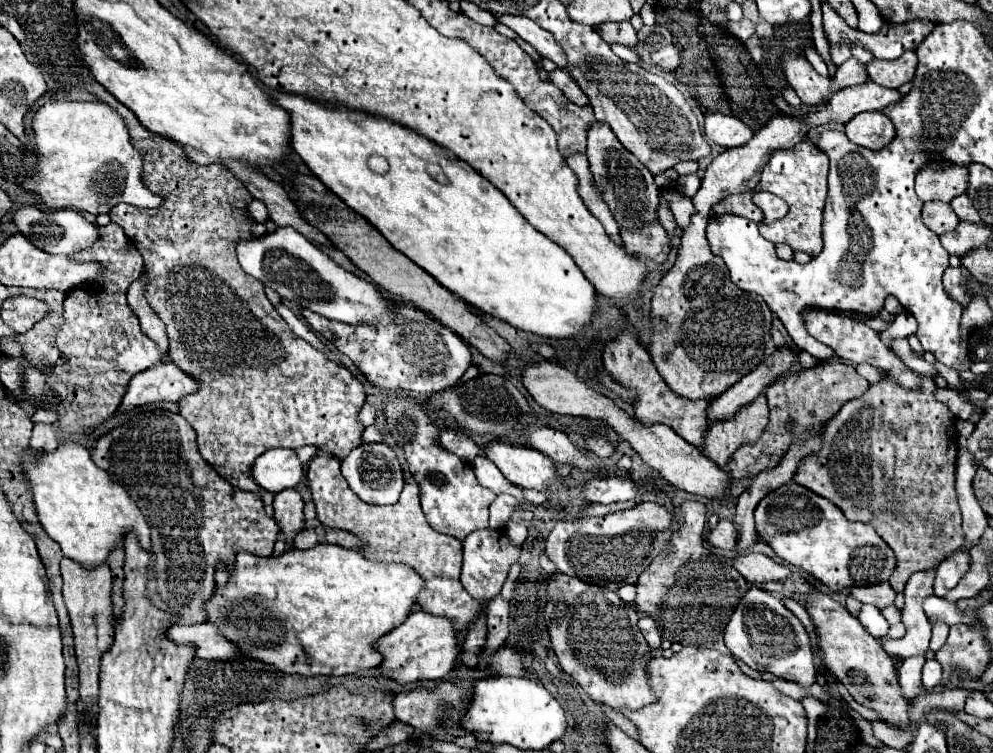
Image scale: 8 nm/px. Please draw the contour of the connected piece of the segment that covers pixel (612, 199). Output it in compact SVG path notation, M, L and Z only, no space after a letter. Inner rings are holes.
M595 123L587 135L587 159L595 179L595 187L601 191L605 203L613 211L613 217L621 229L637 231L641 225L657 221L659 207L659 187L653 181L653 175L643 167L613 135L609 125Z

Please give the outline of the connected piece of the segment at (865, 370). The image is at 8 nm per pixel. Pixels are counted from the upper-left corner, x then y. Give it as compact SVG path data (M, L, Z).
M857 365L857 373L859 375L863 375L871 385L875 385L875 383L879 383L881 379L883 379L883 375L879 373L879 369L875 369L873 365Z

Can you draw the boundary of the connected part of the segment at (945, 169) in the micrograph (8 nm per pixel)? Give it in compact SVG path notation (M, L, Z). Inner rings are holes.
M933 163L917 173L915 191L921 201L943 201L949 203L953 197L967 189L967 167L951 163Z

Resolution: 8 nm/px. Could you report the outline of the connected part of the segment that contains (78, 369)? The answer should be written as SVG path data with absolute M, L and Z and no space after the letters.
M109 223L107 227L97 227L97 229L101 231L97 243L69 257L79 263L101 263L103 271L101 275L97 275L97 279L89 279L89 283L81 283L81 287L75 287L65 297L65 323L61 325L59 335L57 335L57 347L61 351L59 361L55 363L55 367L31 363L29 367L23 367L23 377L21 377L23 389L29 395L27 403L31 403L37 409L41 405L43 409L55 411L59 429L67 435L67 439L73 439L73 441L77 441L81 435L89 433L91 429L99 427L105 419L109 419L117 411L123 399L125 387L135 373L141 373L149 367L159 365L161 359L165 357L159 351L159 347L141 333L139 319L133 315L125 299L129 285L137 277L141 277L141 271L143 271L143 259L137 247L115 223Z

